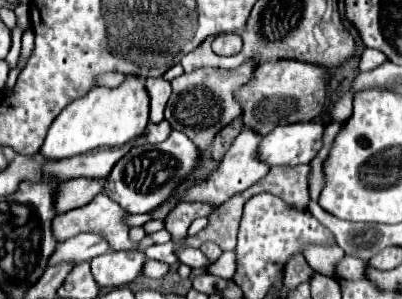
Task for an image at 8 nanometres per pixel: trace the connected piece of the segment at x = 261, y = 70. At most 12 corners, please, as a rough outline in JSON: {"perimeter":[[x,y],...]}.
{"perimeter":[[259,64],[235,92],[243,126],[313,120],[325,104],[325,68]]}

